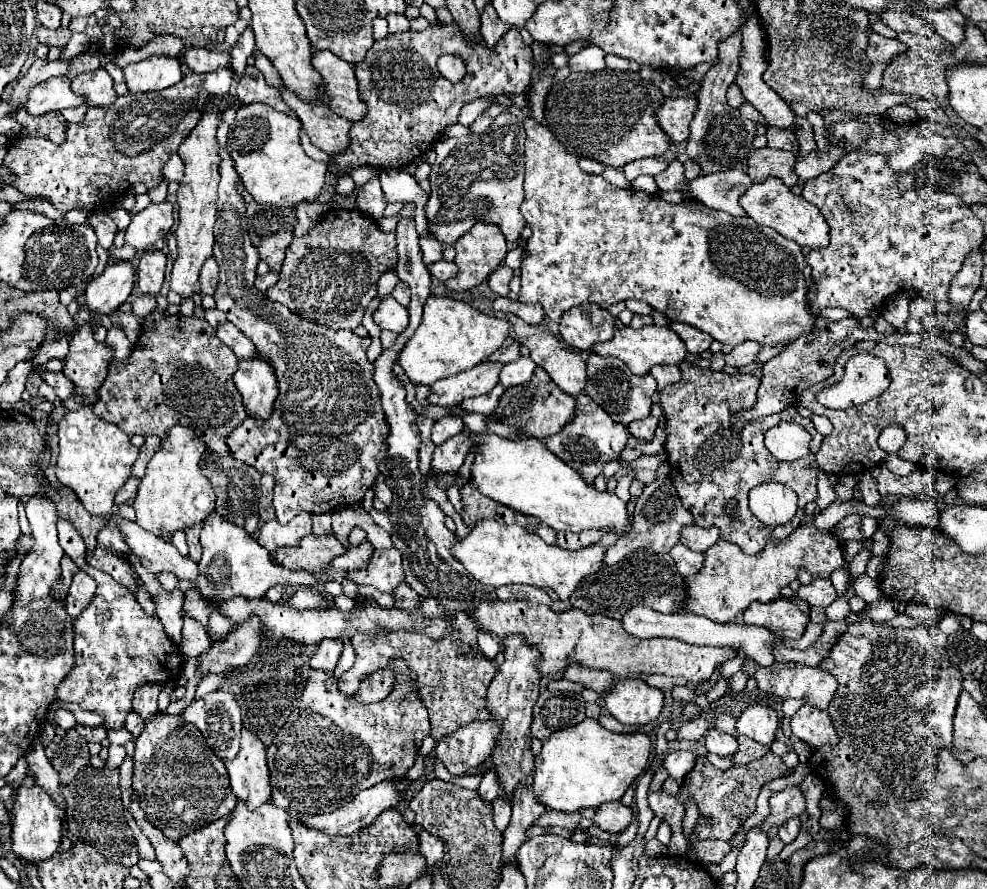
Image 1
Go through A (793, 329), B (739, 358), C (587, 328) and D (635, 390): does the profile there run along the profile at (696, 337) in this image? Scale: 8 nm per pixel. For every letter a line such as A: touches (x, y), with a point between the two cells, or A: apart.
A: touches (695, 328)
B: apart
C: apart
D: apart

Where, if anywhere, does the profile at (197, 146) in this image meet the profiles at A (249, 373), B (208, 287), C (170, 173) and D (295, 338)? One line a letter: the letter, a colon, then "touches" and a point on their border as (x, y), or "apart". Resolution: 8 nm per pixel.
A: apart
B: touches (199, 274)
C: touches (183, 165)
D: touches (216, 201)

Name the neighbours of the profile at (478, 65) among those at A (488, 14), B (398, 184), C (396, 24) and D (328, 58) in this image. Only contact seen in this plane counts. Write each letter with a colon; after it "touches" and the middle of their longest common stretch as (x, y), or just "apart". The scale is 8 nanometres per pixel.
A: touches (496, 42)
B: touches (392, 168)
C: touches (399, 32)
D: touches (360, 96)

